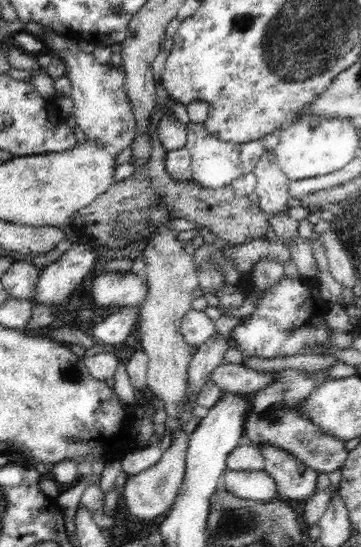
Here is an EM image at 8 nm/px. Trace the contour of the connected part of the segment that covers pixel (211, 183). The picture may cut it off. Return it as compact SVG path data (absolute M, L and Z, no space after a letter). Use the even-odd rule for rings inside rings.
M187 123L188 141L185 148L190 152L192 181L203 185L208 189L220 189L225 185L231 185L237 177L253 171L260 157L267 150L262 140L249 143L229 143L217 139L204 123Z

